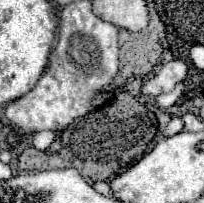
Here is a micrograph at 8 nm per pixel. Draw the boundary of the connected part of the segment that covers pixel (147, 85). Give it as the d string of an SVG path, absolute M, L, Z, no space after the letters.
M174 59L174 61L166 63L166 65L162 65L162 69L156 75L144 79L140 93L142 95L150 95L150 97L158 97L162 93L170 93L180 81L186 79L186 73L188 73L186 63Z

